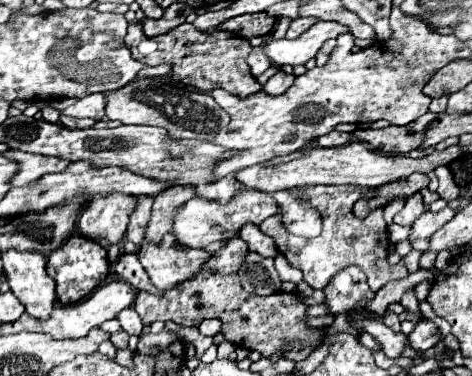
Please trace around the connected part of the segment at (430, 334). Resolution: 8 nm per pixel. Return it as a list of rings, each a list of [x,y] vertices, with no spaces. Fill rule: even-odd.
[[[420,321],[416,329],[408,335],[408,341],[416,351],[428,351],[430,347],[434,347],[438,337],[438,327],[432,321]]]

